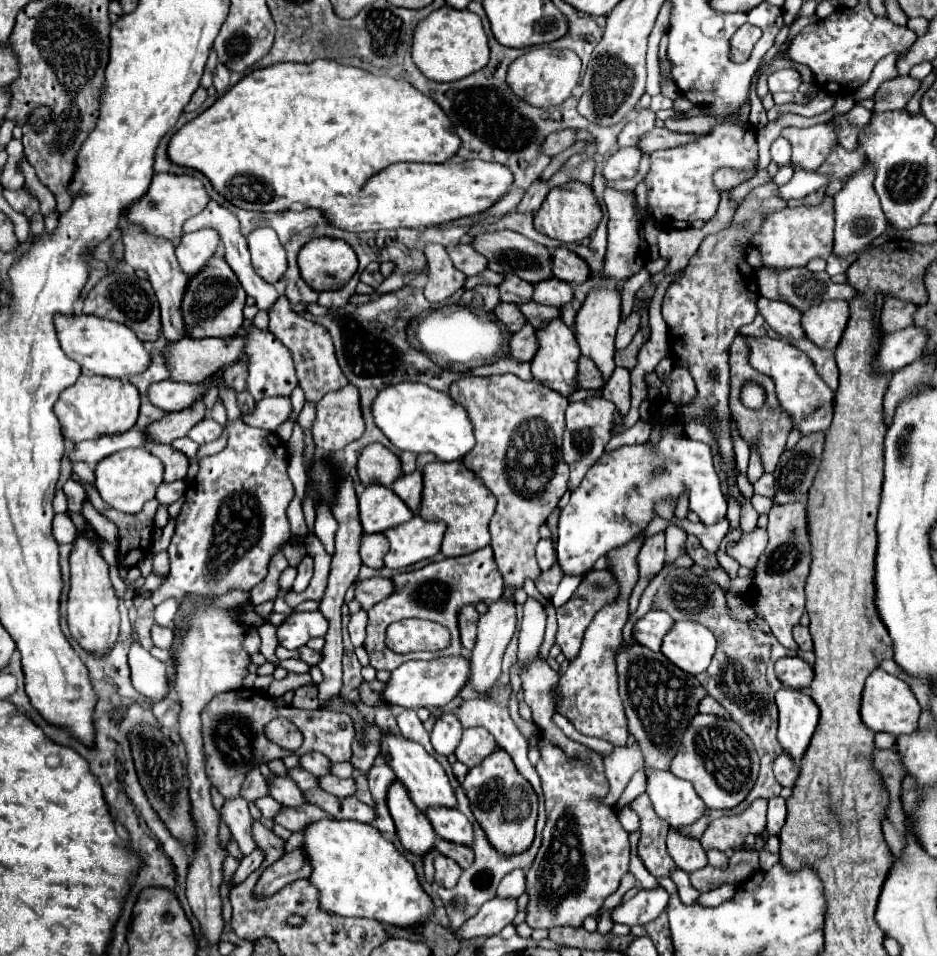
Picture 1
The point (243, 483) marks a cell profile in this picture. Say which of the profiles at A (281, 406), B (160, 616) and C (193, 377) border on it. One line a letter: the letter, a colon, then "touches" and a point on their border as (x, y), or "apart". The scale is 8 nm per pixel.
A: touches (256, 427)
B: touches (169, 598)
C: apart

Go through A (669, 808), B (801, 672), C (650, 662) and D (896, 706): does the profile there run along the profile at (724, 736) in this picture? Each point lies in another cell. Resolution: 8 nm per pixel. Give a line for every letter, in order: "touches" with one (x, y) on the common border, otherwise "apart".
A: touches (693, 787)
B: apart
C: touches (682, 740)
D: apart

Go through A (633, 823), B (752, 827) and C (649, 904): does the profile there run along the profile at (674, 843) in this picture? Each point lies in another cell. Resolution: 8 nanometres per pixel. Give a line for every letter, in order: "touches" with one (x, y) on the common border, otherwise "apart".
A: apart
B: touches (702, 847)
C: apart

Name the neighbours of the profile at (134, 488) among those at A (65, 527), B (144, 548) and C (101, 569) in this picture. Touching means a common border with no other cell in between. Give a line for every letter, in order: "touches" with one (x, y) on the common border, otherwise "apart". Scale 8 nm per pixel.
A: apart
B: touches (131, 513)
C: apart

